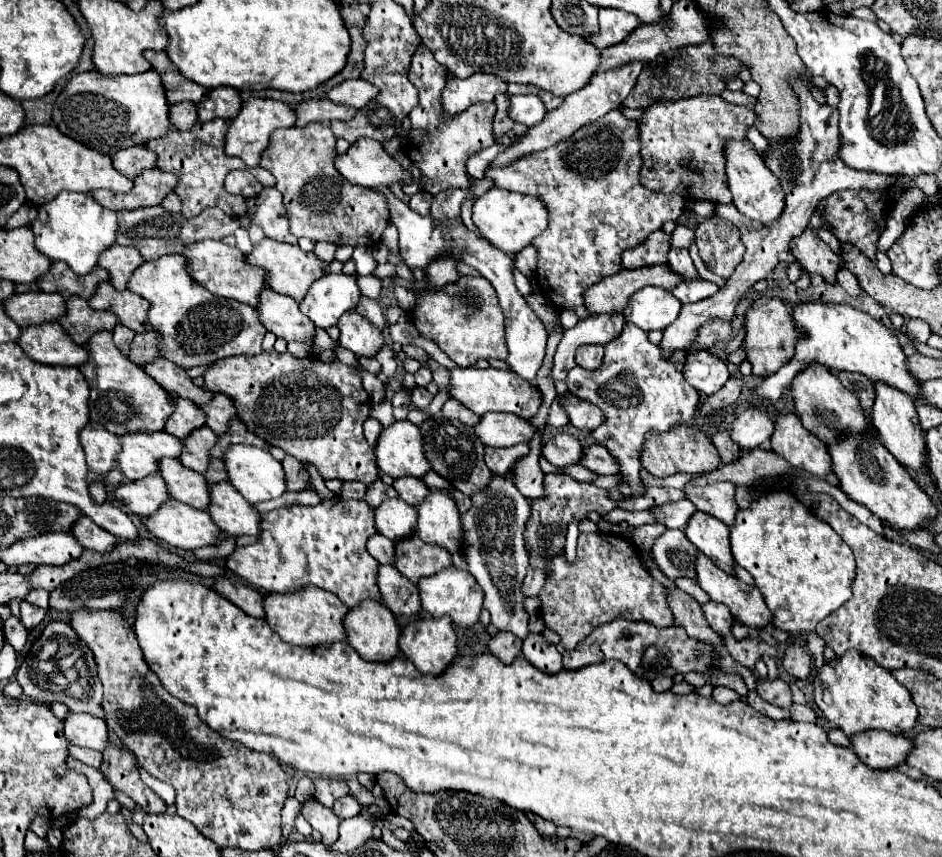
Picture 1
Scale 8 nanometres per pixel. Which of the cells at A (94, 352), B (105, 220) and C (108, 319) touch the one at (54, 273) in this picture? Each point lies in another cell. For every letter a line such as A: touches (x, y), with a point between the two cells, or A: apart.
A: apart
B: touches (72, 269)
C: touches (77, 296)

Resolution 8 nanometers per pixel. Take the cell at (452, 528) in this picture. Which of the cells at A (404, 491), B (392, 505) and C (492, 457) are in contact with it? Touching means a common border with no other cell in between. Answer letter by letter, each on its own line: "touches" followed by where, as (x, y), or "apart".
A: touches (422, 499)
B: touches (417, 520)
C: apart

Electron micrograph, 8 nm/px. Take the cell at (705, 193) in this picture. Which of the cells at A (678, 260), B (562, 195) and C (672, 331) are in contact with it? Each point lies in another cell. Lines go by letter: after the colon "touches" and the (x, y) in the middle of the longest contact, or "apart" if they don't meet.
A: apart
B: touches (641, 166)
C: touches (724, 203)

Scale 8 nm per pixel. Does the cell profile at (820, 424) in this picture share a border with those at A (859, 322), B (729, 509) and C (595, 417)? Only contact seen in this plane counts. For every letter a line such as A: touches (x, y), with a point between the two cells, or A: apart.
A: touches (808, 364)
B: apart
C: apart

